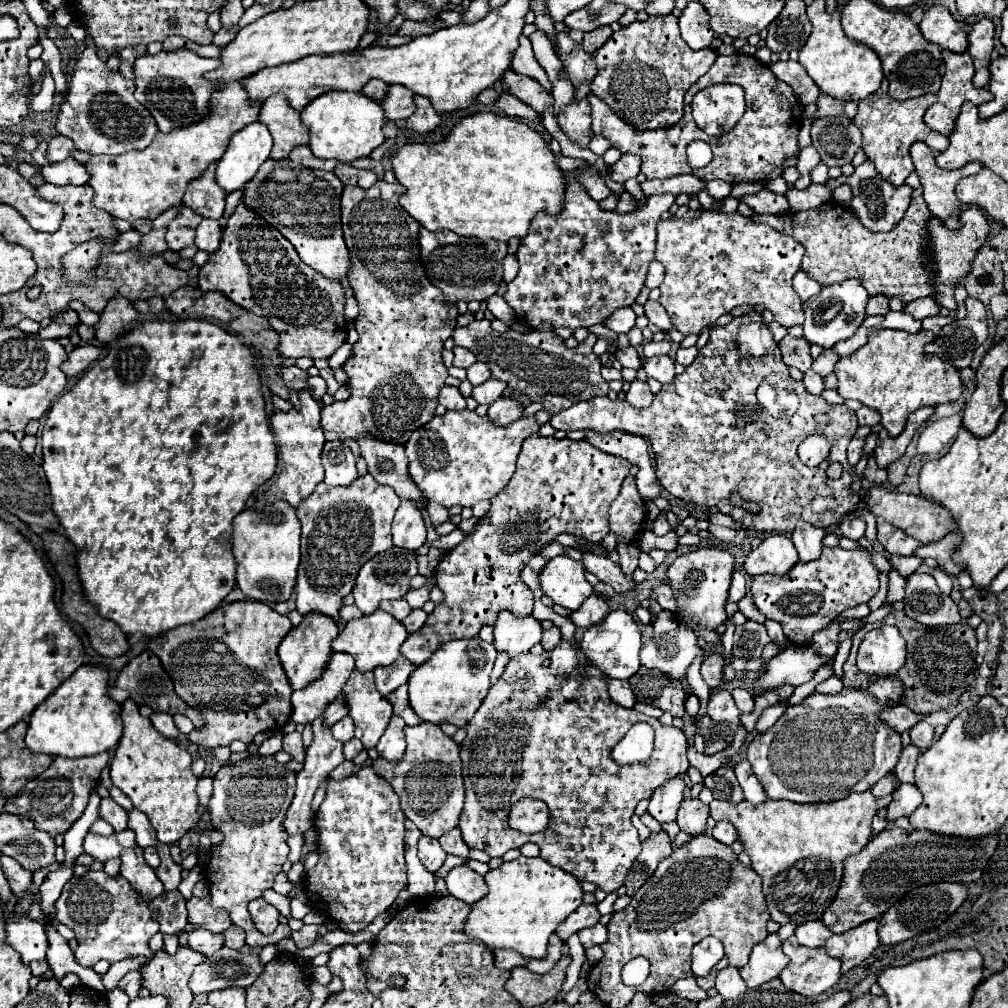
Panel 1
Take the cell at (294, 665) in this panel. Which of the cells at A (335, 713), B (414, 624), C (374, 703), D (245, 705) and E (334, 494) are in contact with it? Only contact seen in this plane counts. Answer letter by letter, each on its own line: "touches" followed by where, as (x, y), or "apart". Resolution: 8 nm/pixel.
A: apart
B: apart
C: apart
D: touches (280, 660)
E: touches (323, 614)

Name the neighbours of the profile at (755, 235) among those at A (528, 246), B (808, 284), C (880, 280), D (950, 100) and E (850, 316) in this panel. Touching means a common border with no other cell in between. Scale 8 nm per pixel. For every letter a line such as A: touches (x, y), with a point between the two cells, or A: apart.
A: touches (655, 238)
B: touches (794, 288)
C: touches (783, 234)
D: apart
E: touches (803, 313)

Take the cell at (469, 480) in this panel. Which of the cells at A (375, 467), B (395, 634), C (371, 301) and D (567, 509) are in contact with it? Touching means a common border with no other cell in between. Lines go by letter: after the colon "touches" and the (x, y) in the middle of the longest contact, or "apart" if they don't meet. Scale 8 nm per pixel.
A: touches (410, 474)
B: apart
C: touches (418, 427)
D: touches (515, 465)

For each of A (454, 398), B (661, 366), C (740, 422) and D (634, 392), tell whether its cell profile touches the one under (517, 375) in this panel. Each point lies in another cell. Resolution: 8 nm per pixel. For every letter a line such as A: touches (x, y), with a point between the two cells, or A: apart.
A: apart
B: apart
C: touches (577, 403)
D: apart

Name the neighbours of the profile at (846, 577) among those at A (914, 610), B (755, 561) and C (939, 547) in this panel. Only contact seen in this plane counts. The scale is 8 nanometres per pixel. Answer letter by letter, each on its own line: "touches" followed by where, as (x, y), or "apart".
A: apart
B: touches (790, 568)
C: apart

